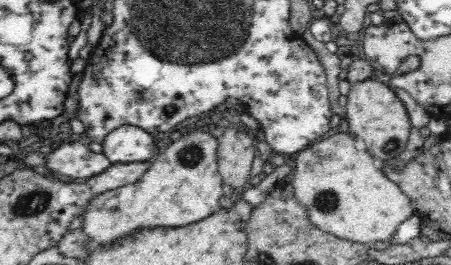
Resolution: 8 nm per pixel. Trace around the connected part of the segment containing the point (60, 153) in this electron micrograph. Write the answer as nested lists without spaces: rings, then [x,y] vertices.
[[[75,140],[62,144],[47,154],[47,162],[40,170],[47,173],[59,173],[63,177],[89,179],[103,173],[110,162],[102,153],[93,152],[81,141]]]

